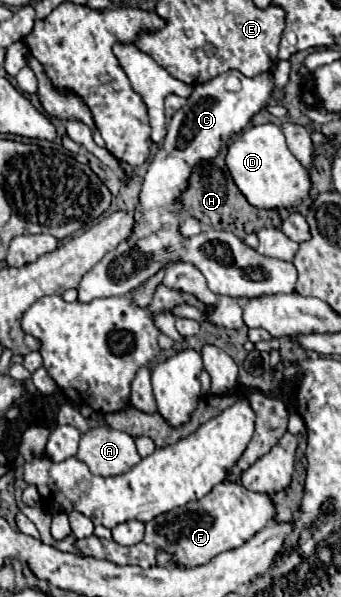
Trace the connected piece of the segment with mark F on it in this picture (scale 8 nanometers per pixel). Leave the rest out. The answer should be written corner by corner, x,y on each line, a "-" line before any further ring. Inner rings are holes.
222,482
212,488
202,500
190,502
182,508
170,510
162,516
156,516
152,522
146,522
146,534
140,544
120,546
114,540
102,540
96,536
88,536
78,540
78,548
86,556
98,556
98,560
110,560
114,564
138,564
142,568
150,568
156,564
156,548
164,548
172,552
174,558
184,566
200,566
208,564
214,556
242,546
250,536
254,536
260,528
266,526
276,516
276,506
270,494
260,494
242,488
240,482

